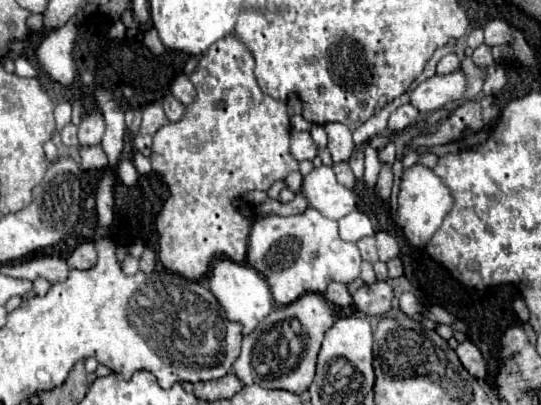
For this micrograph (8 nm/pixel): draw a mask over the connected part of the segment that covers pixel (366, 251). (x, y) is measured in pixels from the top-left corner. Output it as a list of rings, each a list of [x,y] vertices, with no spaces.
[[[361,238],[357,242],[359,250],[361,250],[361,258],[367,260],[367,262],[377,262],[379,256],[377,256],[377,246],[375,246],[375,238]]]

